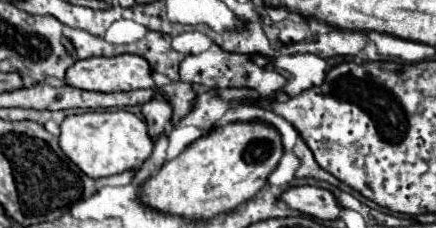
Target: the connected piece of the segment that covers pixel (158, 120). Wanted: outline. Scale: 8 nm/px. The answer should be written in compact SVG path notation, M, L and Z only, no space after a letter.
M152 99L150 103L142 105L142 113L144 113L146 123L148 123L148 135L152 139L164 135L166 123L170 123L170 119L172 119L170 103L162 101L162 99Z

